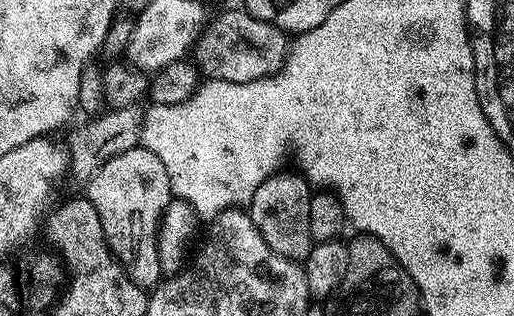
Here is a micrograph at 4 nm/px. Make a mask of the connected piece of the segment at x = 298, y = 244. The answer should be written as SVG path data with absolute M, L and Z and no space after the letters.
M291 172L273 173L270 179L266 179L262 187L254 191L250 212L254 219L254 227L258 227L262 239L266 239L271 249L278 251L278 255L303 263L314 244L310 235L310 199L313 190L299 172Z

